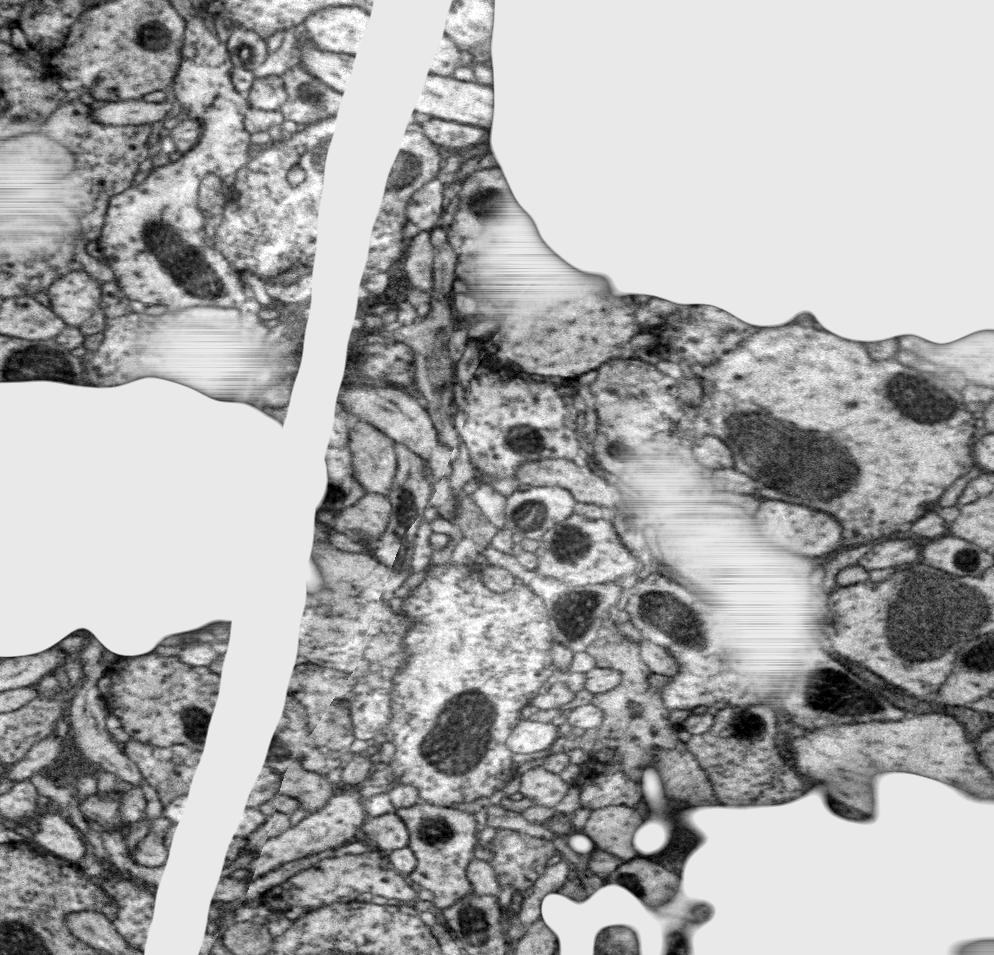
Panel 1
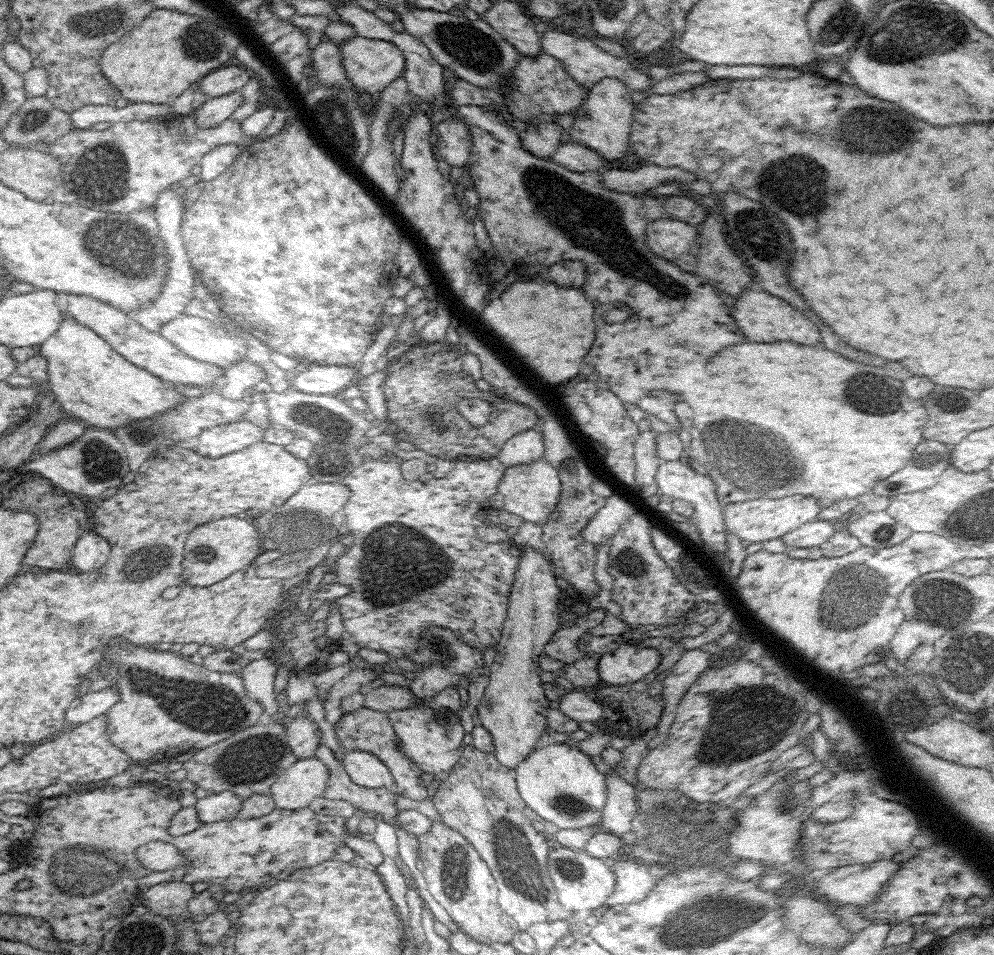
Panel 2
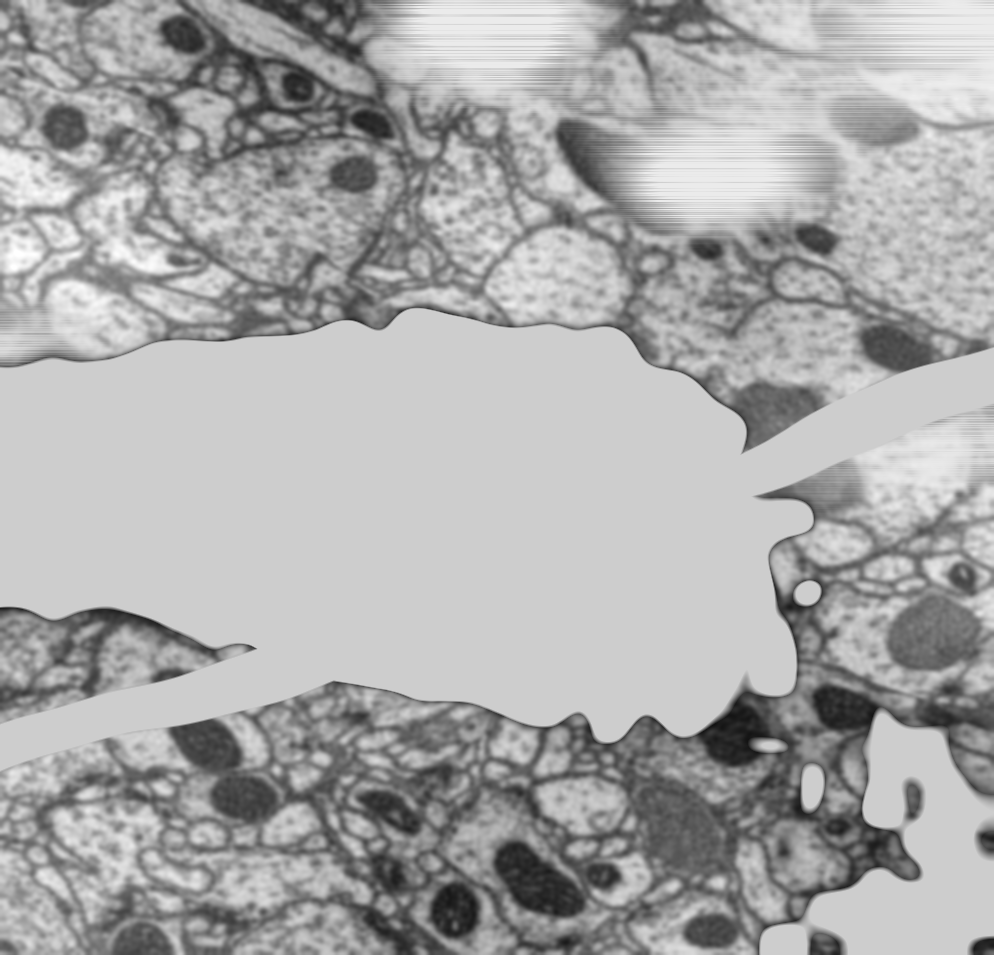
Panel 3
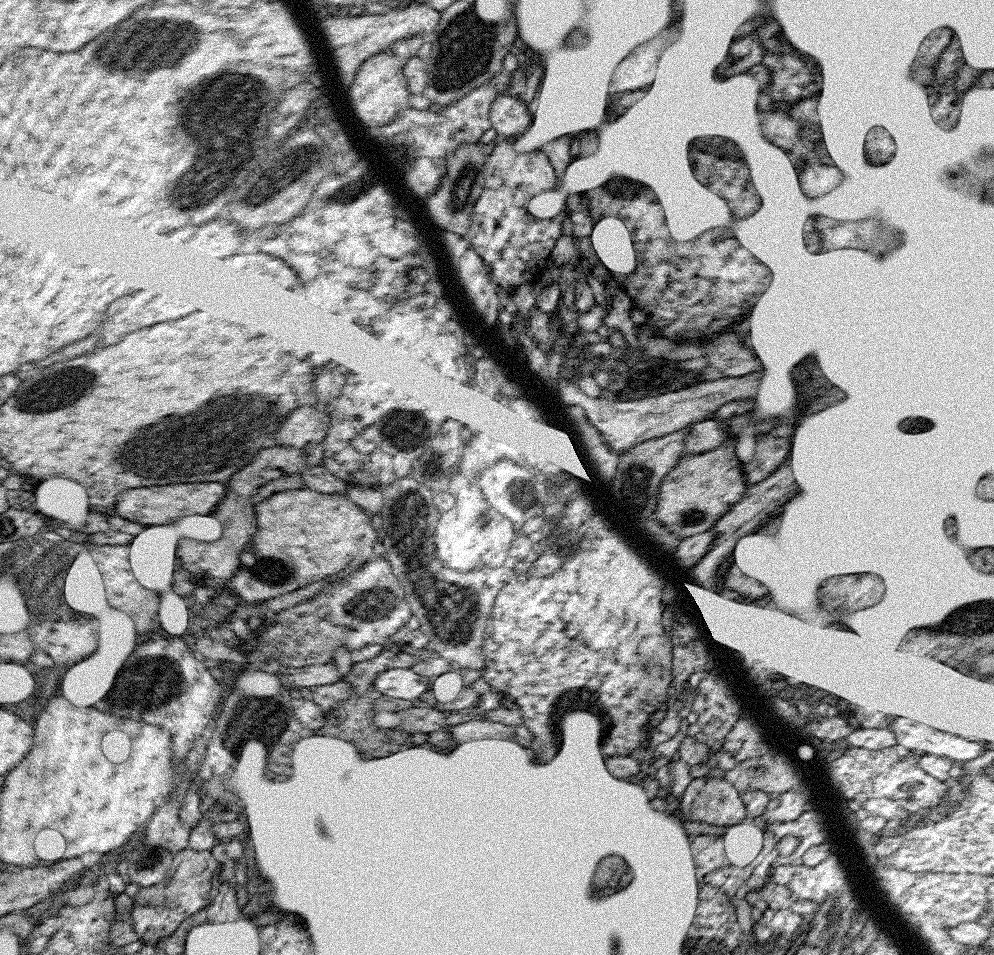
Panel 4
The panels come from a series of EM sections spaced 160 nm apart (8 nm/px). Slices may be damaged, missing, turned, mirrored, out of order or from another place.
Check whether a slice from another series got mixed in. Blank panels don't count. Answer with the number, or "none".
none

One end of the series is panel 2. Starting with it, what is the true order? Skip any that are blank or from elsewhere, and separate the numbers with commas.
2, 3, 4, 1

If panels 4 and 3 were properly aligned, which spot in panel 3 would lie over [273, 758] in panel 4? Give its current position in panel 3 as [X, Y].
[707, 751]

